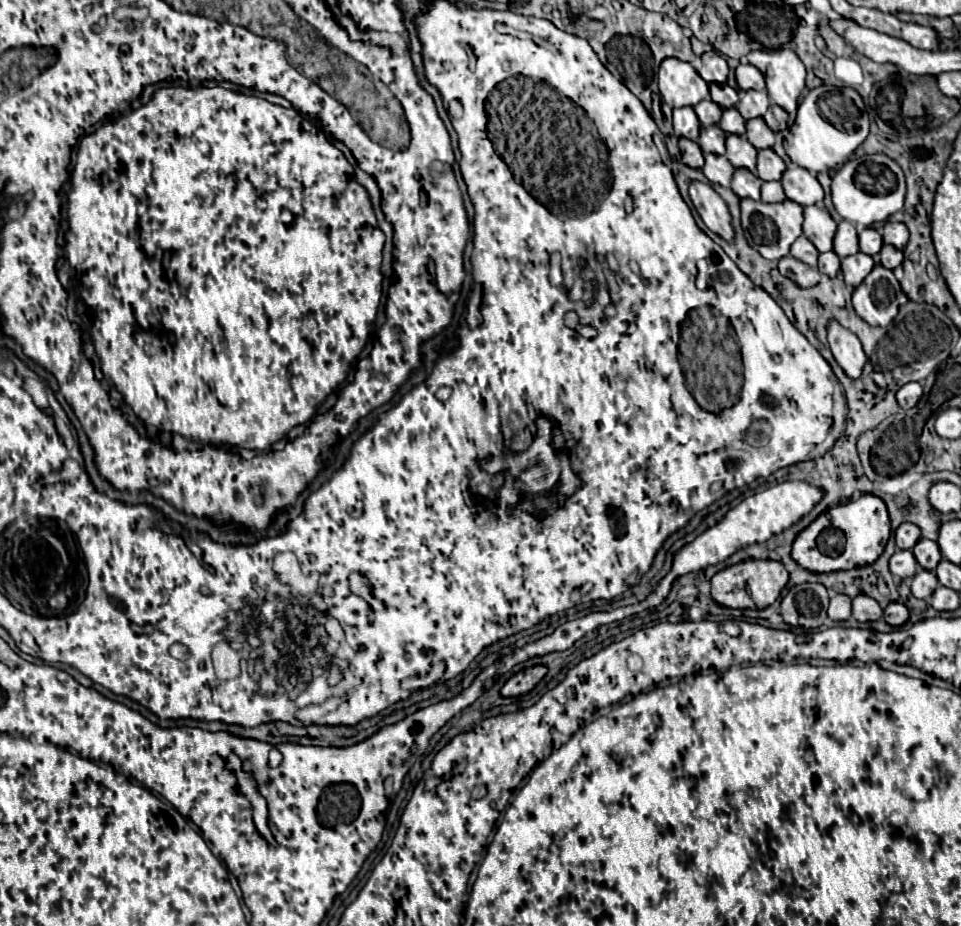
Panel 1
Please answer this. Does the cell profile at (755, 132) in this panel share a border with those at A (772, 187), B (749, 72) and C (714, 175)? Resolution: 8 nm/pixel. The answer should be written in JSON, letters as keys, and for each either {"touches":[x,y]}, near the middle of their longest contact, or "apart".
{"A":"apart","B":"apart","C":"apart"}

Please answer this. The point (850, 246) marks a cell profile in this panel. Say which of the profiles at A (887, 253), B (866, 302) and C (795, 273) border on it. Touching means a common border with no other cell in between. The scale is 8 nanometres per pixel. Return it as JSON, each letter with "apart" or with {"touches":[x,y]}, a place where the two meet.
{"A":"apart","B":"apart","C":"apart"}

